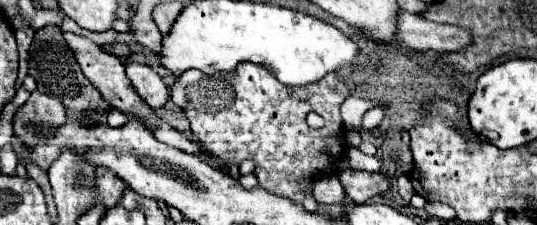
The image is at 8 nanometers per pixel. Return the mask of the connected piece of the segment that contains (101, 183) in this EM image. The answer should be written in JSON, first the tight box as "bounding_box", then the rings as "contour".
{"bounding_box":[94,167,126,207],"contour":[[[98,167],[96,169],[96,189],[98,189],[98,199],[94,201],[94,205],[102,203],[104,207],[114,207],[120,201],[122,191],[126,189],[126,183],[118,179],[118,175],[114,175],[110,169]]]}

